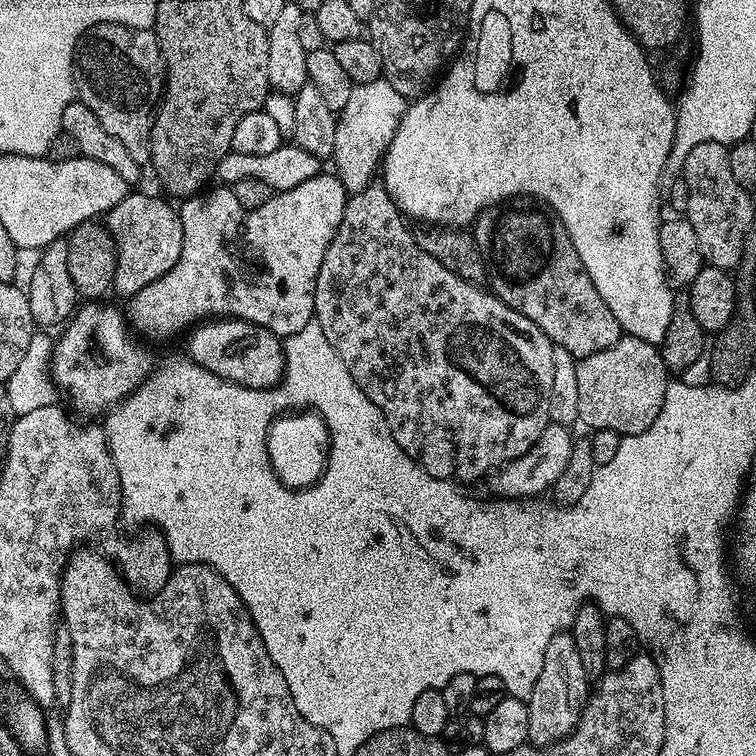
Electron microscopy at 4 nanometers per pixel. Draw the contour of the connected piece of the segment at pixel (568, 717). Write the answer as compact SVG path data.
M571 633L555 635L546 646L541 673L526 701L529 715L529 743L545 747L569 736L580 718L589 694L590 678L585 674L582 658L575 649Z

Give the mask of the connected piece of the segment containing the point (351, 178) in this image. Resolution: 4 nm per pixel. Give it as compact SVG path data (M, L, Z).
M386 79L366 82L353 87L350 99L336 118L334 134L334 154L331 159L336 163L335 175L340 177L349 194L362 190L373 183L375 174L382 164L382 157L388 143L394 138L400 117L406 107L406 98L390 86Z

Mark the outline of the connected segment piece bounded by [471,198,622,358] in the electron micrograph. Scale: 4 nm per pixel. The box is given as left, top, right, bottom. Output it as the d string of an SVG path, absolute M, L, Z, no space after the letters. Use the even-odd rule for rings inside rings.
M513 198L485 208L476 217L471 234L484 259L486 284L492 295L506 306L518 310L518 314L530 318L530 322L534 322L534 326L538 326L538 330L542 330L555 347L579 358L598 354L598 350L606 350L606 346L614 346L614 342L620 340L622 329L618 318L614 318L614 314L610 314L610 306L602 302L602 294L598 294L598 286L594 286L586 266L582 266L582 258L578 258L578 250L574 250L574 242L566 226L549 204L532 198Z

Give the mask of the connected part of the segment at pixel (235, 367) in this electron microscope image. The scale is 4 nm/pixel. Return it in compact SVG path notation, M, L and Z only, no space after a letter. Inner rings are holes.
M209 318L187 333L187 359L218 374L218 378L247 388L274 388L284 376L284 346L281 337L245 320Z

